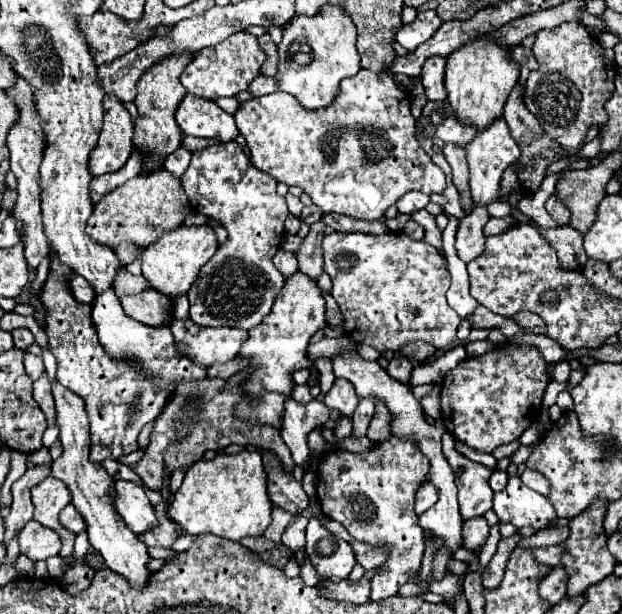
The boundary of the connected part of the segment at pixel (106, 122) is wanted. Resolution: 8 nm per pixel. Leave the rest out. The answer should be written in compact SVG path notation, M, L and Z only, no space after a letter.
M105 96L103 108L103 128L89 154L89 172L93 176L117 172L133 152L133 120L125 106L115 96Z

